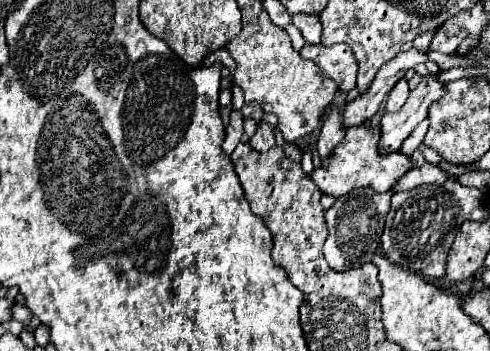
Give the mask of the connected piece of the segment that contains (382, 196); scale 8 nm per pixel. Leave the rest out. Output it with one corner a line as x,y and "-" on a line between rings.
357,189
355,193
347,193
347,197
339,197
325,211
325,225
329,235
323,245
323,255
331,269
343,271
371,261
373,253
377,251
379,237
383,233
383,223
389,213
389,201
391,191
375,193
373,189

